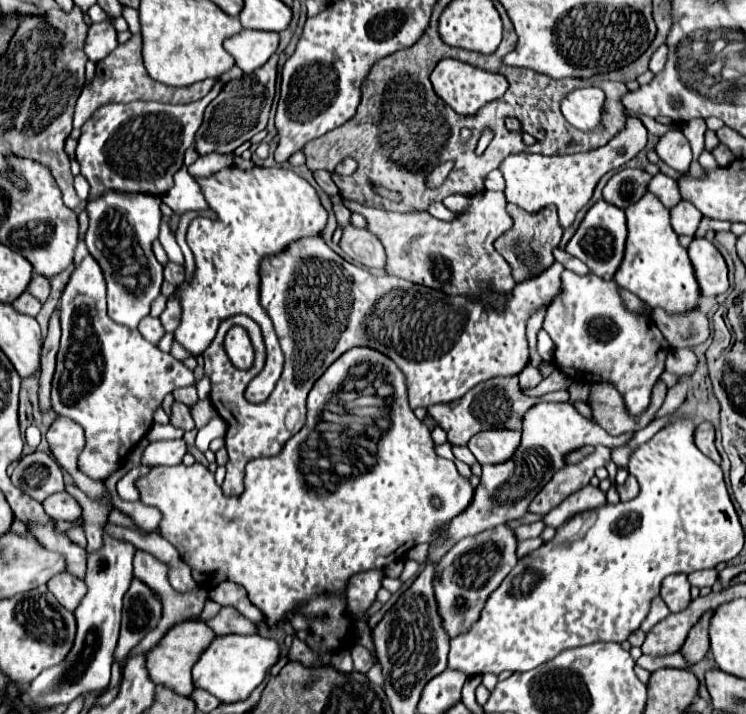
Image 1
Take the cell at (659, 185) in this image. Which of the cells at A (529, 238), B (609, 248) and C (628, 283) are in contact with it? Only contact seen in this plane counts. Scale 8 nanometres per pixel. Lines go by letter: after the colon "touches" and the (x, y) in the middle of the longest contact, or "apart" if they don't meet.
A: apart
B: apart
C: touches (658, 199)

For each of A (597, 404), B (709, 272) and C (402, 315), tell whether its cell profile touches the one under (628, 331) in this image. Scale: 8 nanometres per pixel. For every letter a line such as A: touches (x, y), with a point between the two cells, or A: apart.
A: touches (623, 399)
B: apart
C: touches (560, 290)

